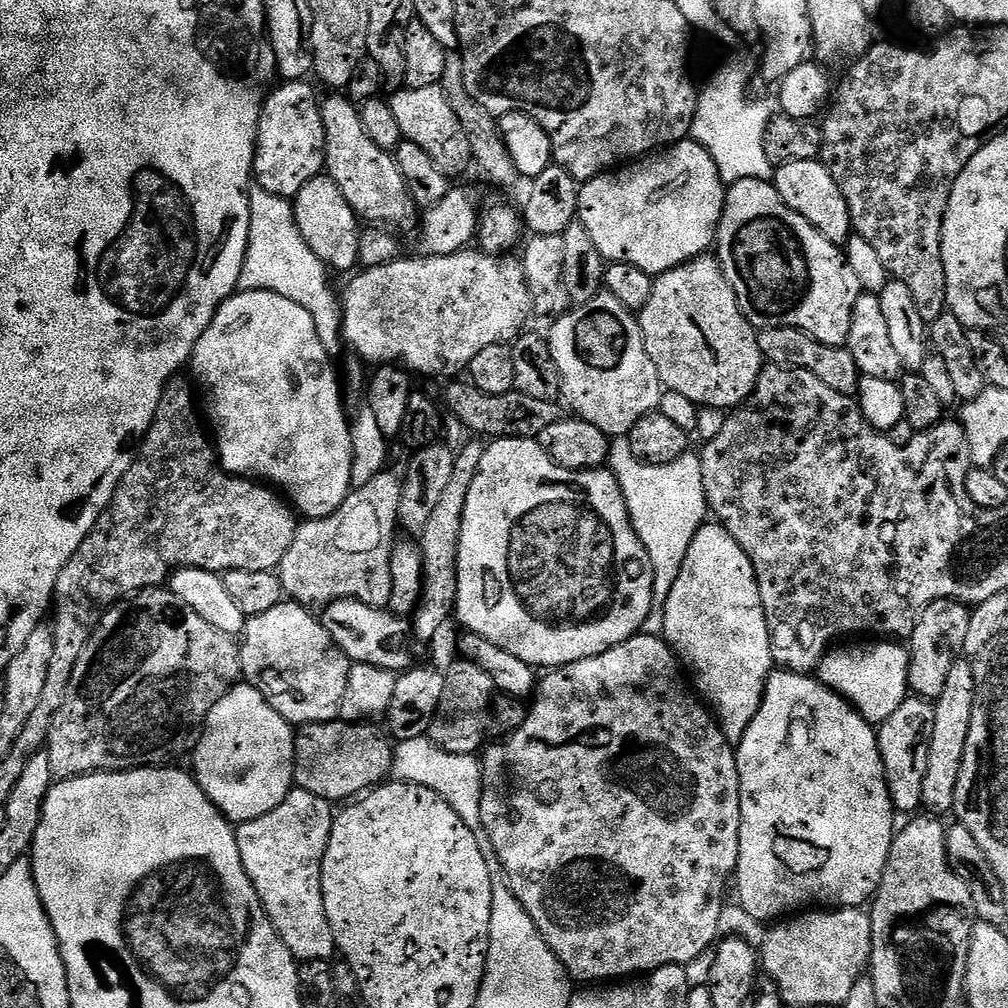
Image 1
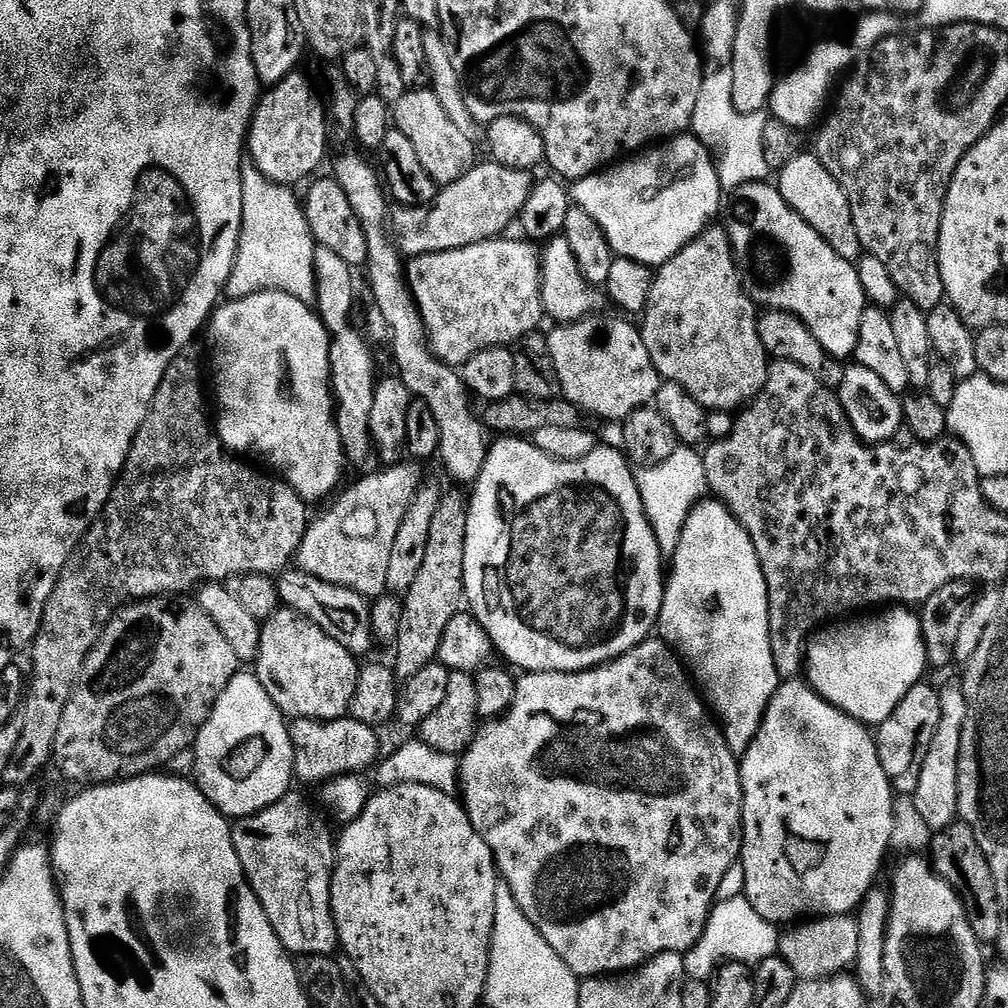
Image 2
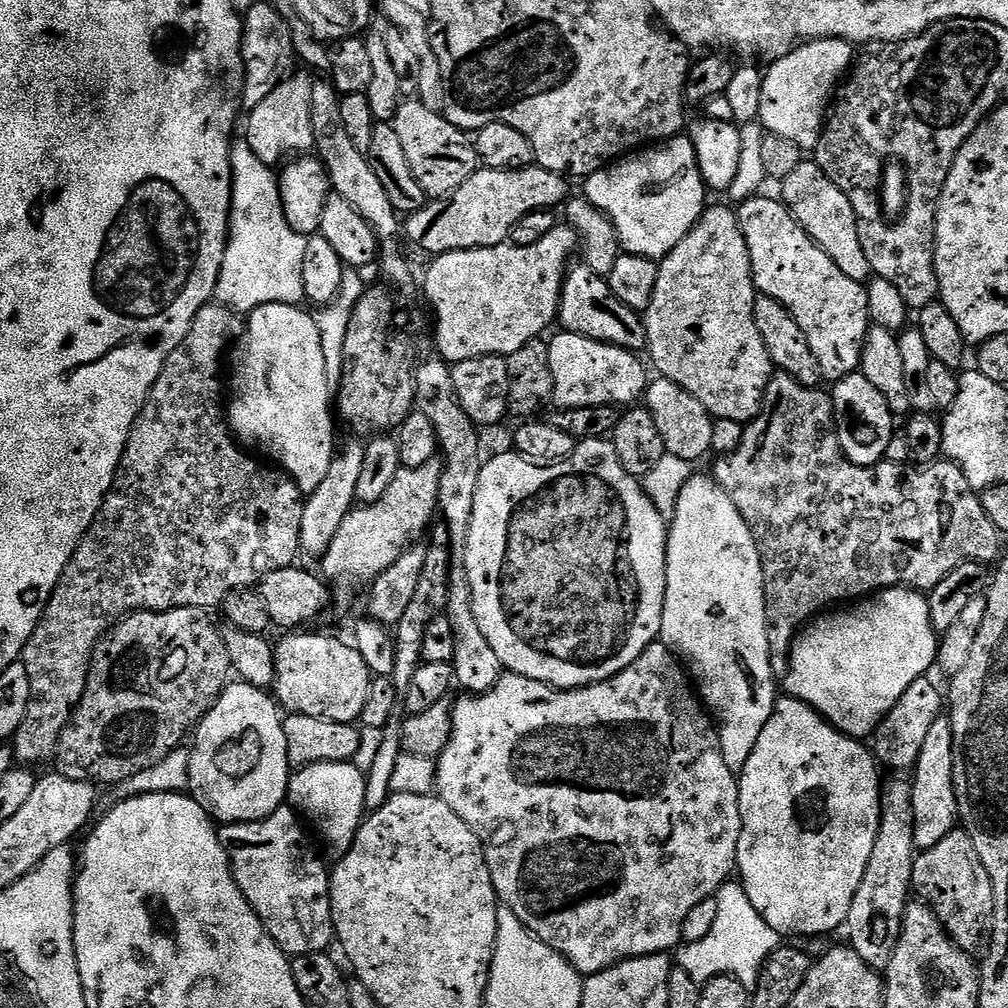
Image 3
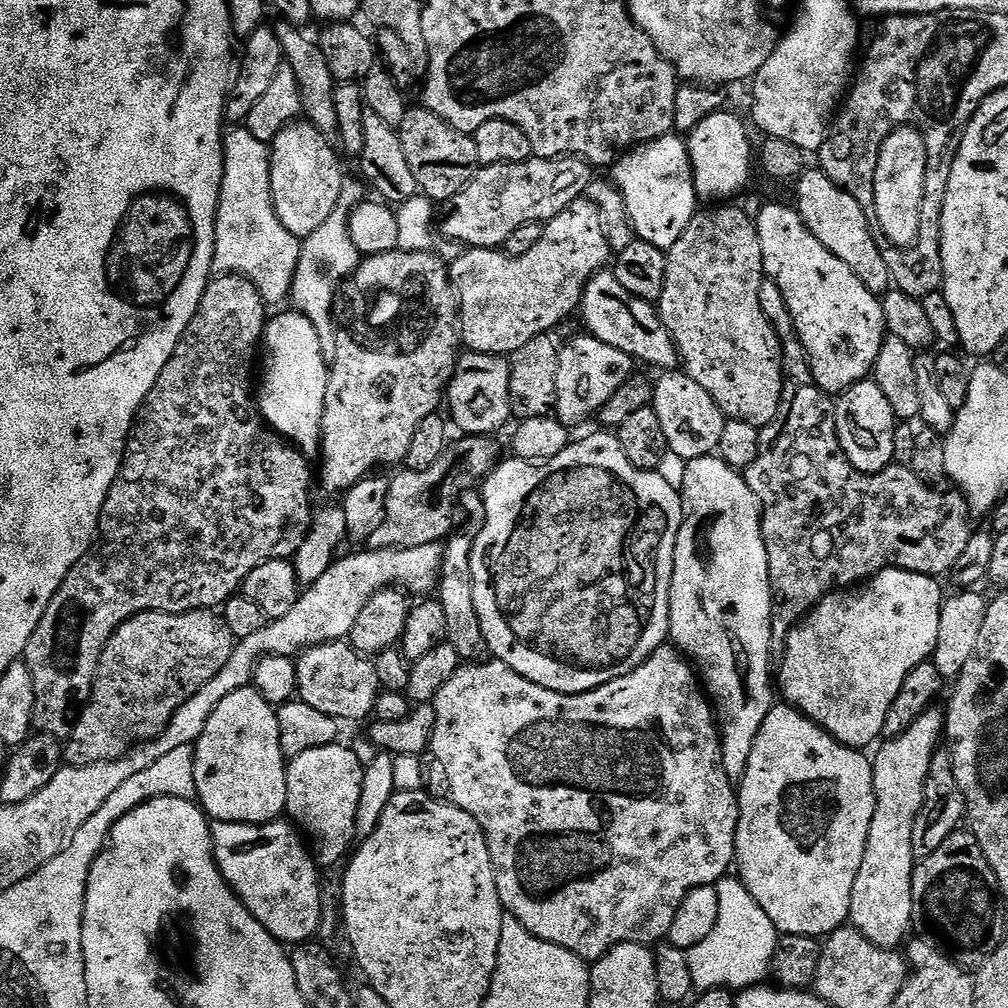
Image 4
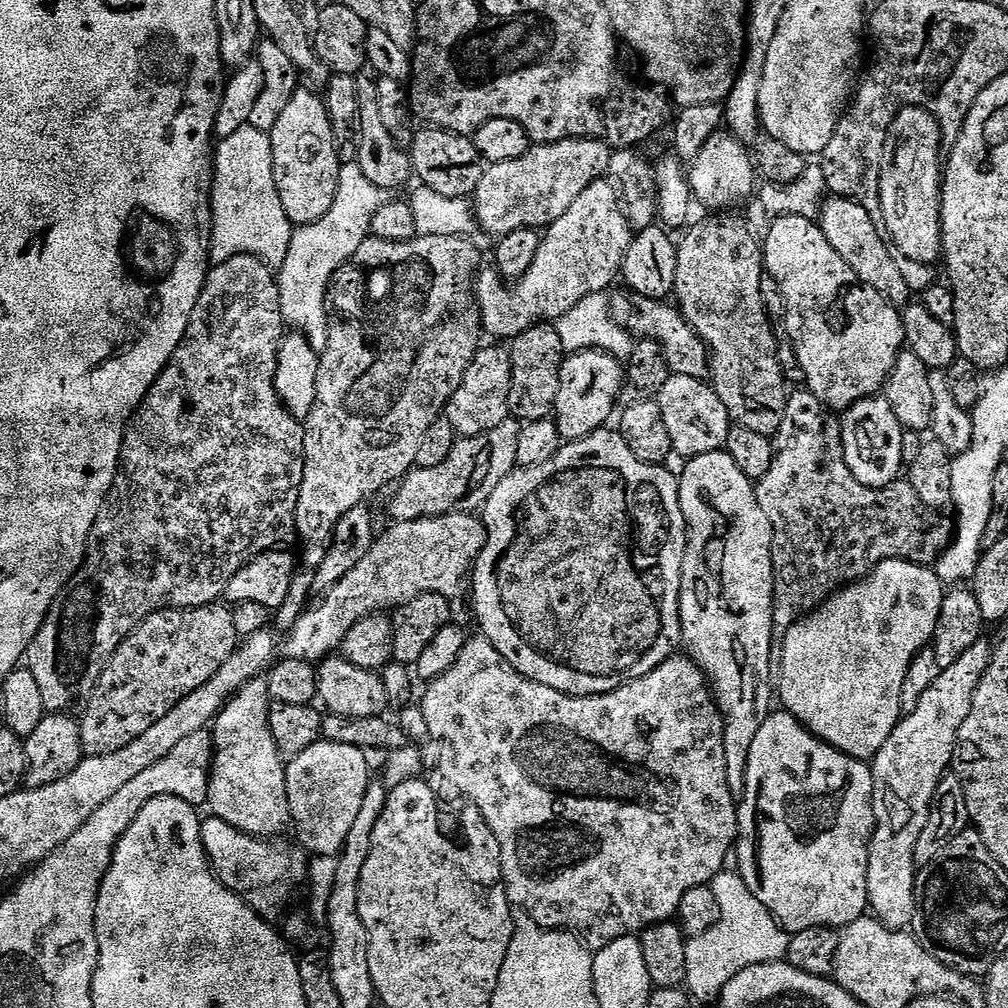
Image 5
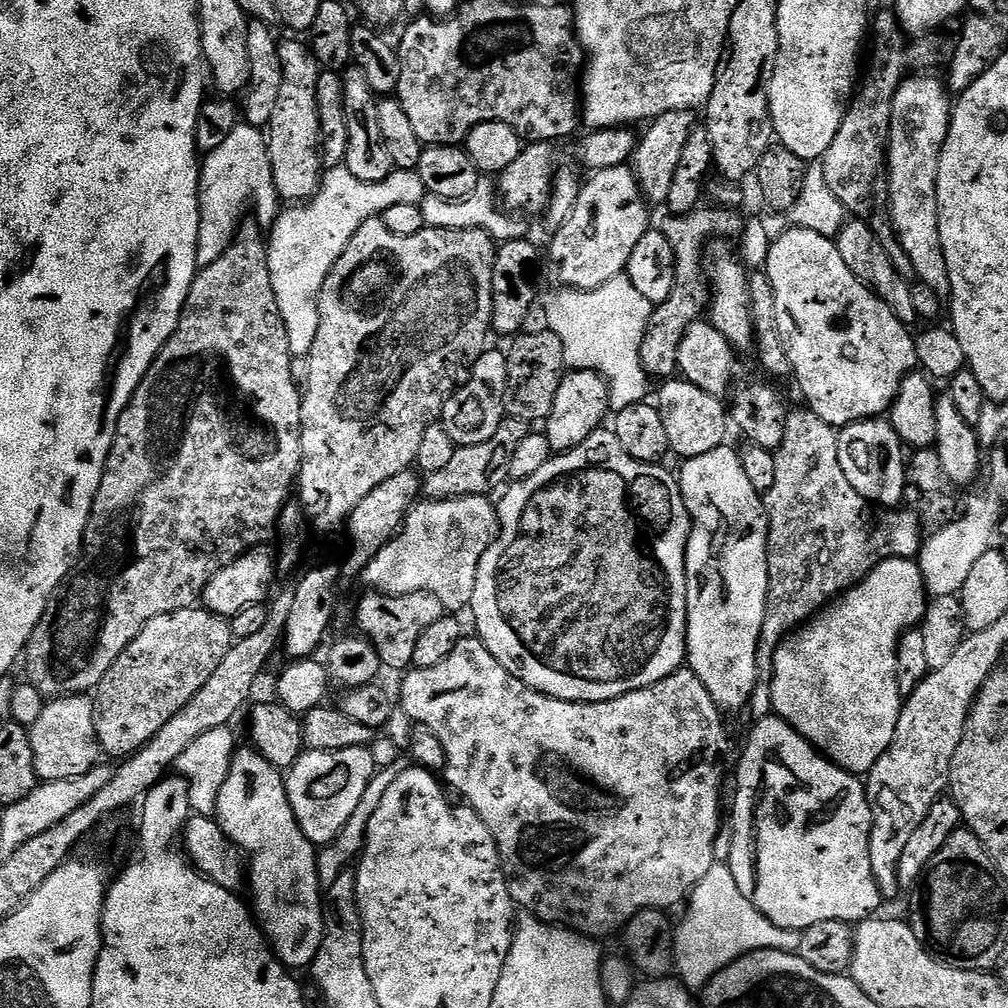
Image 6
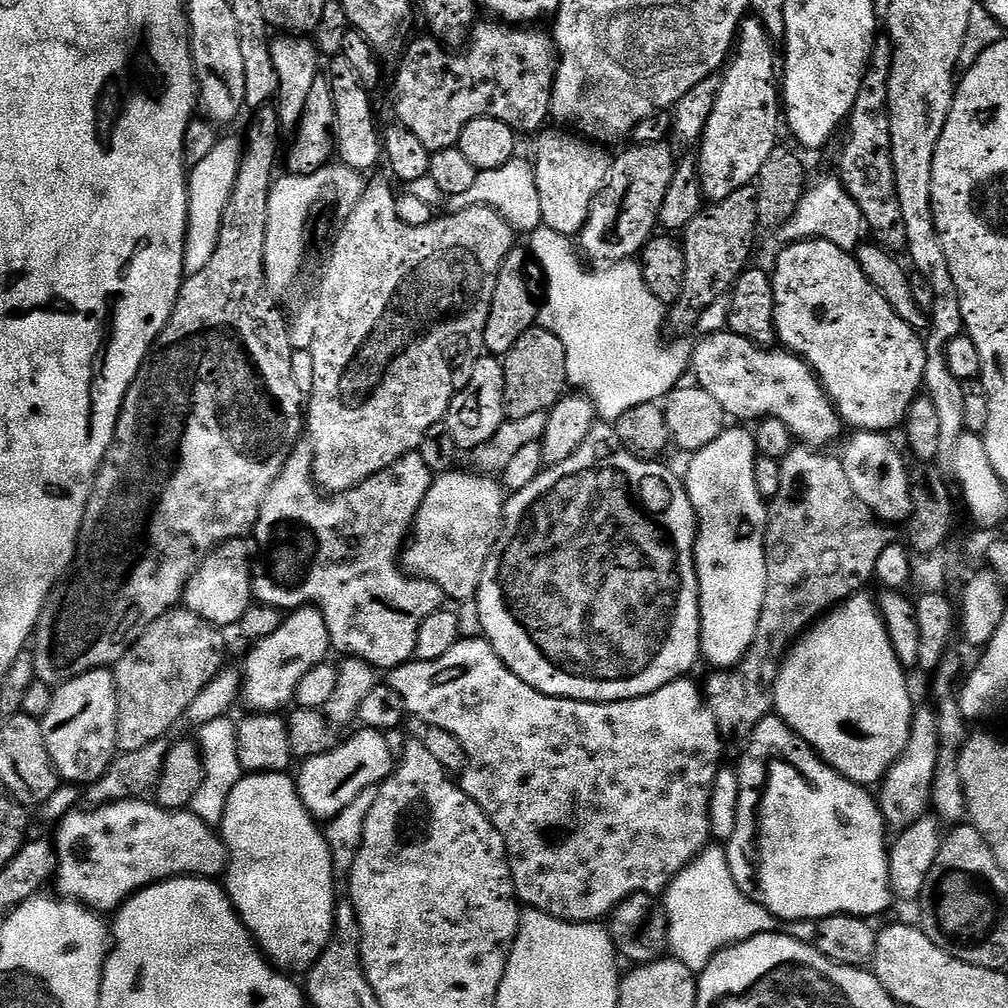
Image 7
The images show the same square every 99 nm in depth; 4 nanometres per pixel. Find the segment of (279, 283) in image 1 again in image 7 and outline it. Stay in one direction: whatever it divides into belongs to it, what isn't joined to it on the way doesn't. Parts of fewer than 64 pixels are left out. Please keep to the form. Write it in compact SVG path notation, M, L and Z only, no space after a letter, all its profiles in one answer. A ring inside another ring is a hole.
M221 137L213 150L210 150L208 157L188 172L188 229L184 239L185 277L198 274L198 270L203 270L206 262L214 258L222 226L222 210L226 210L226 202L230 202L234 181L238 178L242 152L243 143L239 137Z

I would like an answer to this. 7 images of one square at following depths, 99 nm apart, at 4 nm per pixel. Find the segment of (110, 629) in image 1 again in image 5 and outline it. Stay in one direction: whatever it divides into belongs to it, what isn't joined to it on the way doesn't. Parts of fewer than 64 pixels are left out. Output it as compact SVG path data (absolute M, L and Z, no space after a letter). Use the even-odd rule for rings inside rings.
M217 602L204 608L165 608L145 618L132 633L124 639L122 646L114 650L108 665L102 670L91 696L83 705L84 717L79 717L80 737L85 757L114 754L122 746L130 746L134 738L142 738L158 718L166 718L186 694L198 690L234 654L238 637L234 630L232 608Z

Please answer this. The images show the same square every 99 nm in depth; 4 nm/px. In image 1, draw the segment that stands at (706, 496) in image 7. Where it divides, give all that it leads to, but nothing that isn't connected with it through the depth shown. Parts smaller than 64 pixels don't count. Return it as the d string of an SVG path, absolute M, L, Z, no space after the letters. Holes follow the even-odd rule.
M705 522L698 534L694 534L690 550L686 550L686 562L682 562L678 582L674 582L674 590L670 590L670 598L666 598L664 603L662 636L677 657L685 661L688 659L696 667L695 691L714 713L725 738L732 745L739 745L750 722L754 722L754 714L758 714L760 703L764 701L764 685L774 671L774 661L772 639L768 633L766 614L762 610L754 566L746 550L738 546L738 542L724 529L723 524Z

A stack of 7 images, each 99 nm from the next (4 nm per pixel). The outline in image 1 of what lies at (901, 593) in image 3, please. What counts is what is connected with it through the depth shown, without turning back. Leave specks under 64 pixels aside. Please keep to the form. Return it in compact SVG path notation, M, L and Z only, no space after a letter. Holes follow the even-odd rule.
M872 642L876 644L860 644L857 648L833 647L824 653L824 661L818 669L821 684L844 697L869 724L878 726L902 702L908 699L908 653L900 642Z

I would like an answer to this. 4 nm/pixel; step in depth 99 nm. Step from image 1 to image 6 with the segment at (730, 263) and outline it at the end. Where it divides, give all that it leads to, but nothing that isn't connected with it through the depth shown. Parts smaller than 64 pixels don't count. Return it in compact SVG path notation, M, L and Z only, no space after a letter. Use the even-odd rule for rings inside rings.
M790 227L771 241L769 256L765 260L764 268L770 278L770 286L774 286L774 310L778 318L778 334L782 338L788 362L792 366L794 381L796 380L805 402L808 403L805 404L807 411L818 414L822 422L826 422L831 428L837 430L859 420L875 420L883 417L892 407L894 398L898 394L898 386L902 386L909 372L917 367L916 341L913 333L908 333L911 331L893 314L890 306L886 306L886 302L882 302L868 285L862 283L852 273L850 266L846 266L846 262L842 262L842 254L838 254L838 246L833 238L824 237L822 234L815 233L814 230Z

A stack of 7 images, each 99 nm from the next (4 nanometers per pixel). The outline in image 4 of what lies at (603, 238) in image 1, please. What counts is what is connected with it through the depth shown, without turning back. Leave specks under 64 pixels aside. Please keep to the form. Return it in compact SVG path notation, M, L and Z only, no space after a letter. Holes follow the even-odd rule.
M669 134L631 148L611 165L610 179L624 200L631 231L659 248L672 248L698 211L691 156L679 135Z

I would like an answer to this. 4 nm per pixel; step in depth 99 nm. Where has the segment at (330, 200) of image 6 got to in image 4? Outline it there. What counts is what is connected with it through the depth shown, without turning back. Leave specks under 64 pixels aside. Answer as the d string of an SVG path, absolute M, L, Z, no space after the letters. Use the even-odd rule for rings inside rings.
M346 178L342 182L342 192L338 197L333 213L322 226L303 239L300 248L299 264L295 270L294 282L289 292L289 299L293 309L310 319L311 324L318 331L318 338L322 344L322 354L325 360L331 362L338 354L338 327L334 319L334 305L338 299L338 285L349 279L361 262L361 254L352 244L348 219L359 204L366 199L366 184L363 179Z

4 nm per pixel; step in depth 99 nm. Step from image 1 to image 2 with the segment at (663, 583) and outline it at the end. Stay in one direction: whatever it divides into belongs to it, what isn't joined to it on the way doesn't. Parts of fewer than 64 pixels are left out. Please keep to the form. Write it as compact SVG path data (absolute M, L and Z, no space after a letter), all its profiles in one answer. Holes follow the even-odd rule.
M678 446L674 454L666 458L666 462L658 462L658 466L641 468L635 475L644 513L654 530L654 538L658 538L660 555L671 558L678 550L686 518L690 518L694 506L705 499L708 492L704 457L695 447Z

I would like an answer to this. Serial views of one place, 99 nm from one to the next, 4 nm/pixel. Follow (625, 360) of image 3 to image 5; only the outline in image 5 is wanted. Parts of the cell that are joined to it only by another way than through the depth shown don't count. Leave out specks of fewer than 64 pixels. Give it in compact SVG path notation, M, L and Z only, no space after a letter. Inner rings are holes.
M574 352L565 359L560 371L554 413L561 441L581 440L607 425L604 423L611 418L612 407L617 407L620 390L624 386L624 373L621 361L606 352Z

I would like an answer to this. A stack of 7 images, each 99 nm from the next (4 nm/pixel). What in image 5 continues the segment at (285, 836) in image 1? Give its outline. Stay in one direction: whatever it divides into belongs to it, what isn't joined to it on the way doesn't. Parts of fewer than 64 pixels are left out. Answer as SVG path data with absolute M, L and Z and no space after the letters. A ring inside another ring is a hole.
M213 815L201 823L200 833L212 871L230 891L241 896L266 921L279 921L289 911L288 899L306 880L306 856L299 847L287 848L276 844L280 842L268 843L261 837L247 836Z

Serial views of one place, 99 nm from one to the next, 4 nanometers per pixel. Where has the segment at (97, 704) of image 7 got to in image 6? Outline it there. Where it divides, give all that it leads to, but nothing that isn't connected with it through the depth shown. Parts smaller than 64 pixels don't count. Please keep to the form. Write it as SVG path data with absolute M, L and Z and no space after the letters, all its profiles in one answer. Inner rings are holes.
M91 695L49 699L38 722L30 725L30 735L34 750L34 770L41 781L78 778L101 763L102 753L96 737L96 706Z

